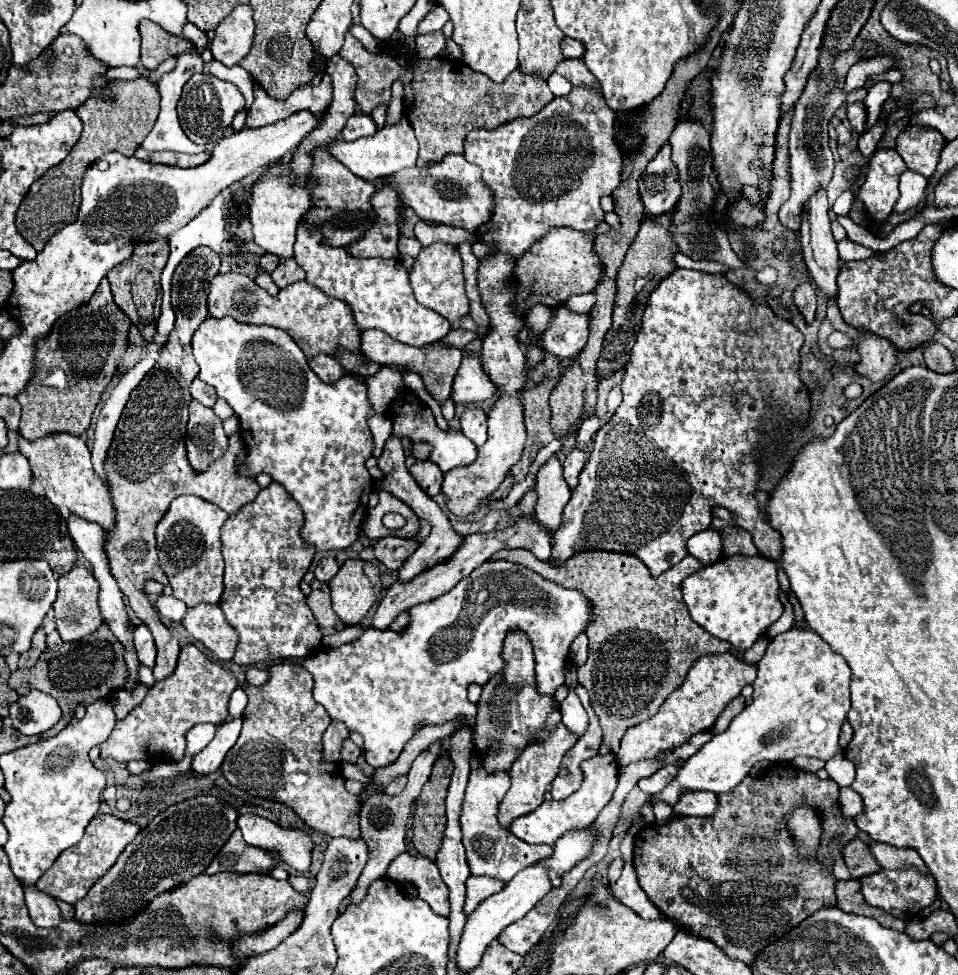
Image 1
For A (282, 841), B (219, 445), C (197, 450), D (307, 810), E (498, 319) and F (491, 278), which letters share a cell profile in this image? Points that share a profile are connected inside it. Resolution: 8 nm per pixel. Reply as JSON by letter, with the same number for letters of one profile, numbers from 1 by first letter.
{"A":1,"B":2,"C":2,"D":3,"E":4,"F":4}

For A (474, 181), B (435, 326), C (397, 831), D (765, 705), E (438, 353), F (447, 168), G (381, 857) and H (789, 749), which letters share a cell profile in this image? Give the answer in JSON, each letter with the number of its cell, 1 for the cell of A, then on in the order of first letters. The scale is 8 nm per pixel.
{"A":1,"B":2,"C":3,"D":4,"E":5,"F":1,"G":3,"H":4}

